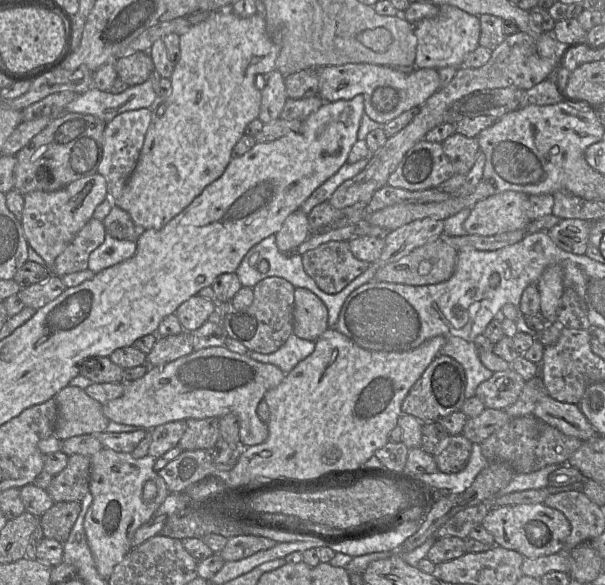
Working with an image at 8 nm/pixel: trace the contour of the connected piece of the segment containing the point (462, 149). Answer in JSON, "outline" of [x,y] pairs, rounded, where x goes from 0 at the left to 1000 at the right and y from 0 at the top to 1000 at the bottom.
{"outline":[[[752,227],[729,246],[754,297],[774,297],[783,284],[788,263],[793,258],[788,238]]]}

